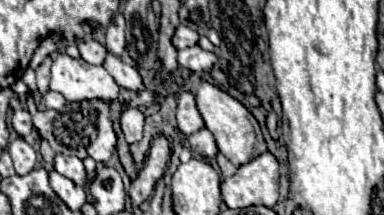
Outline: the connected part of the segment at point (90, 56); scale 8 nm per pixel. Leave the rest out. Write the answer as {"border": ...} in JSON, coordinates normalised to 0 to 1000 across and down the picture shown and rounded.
{"border":[[[219,177],[203,195],[203,233],[208,233],[208,260],[229,288],[229,298],[245,298],[245,307],[266,307],[271,298],[271,270],[276,270],[276,223],[245,186],[245,177]]]}

